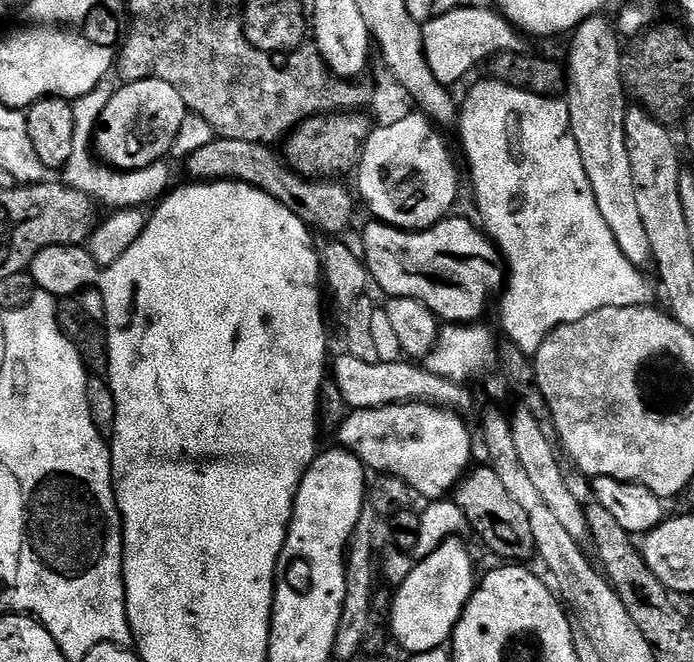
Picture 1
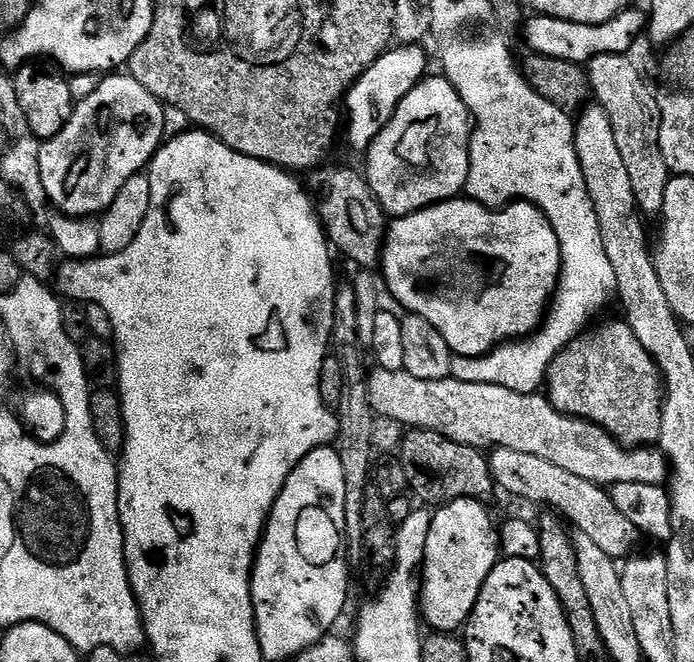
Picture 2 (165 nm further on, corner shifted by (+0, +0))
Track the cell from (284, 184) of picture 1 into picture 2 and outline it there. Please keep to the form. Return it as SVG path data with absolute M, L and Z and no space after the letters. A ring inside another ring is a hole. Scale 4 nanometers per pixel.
M321 167L311 173L311 191L315 196L314 207L320 222L324 226L331 247L337 253L340 251L342 255L349 256L360 268L372 268L379 262L380 251L384 248L386 213L361 173L359 176L352 168L328 167Z

